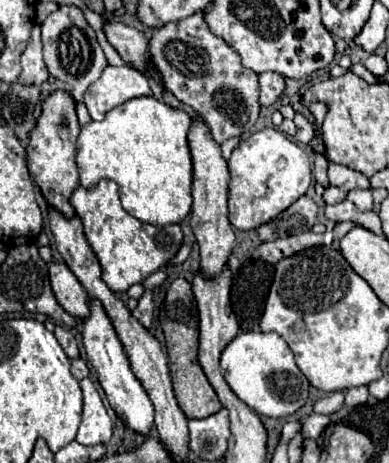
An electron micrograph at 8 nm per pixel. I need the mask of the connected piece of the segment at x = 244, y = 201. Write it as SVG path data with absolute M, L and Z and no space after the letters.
M274 128L258 130L250 138L240 142L240 146L234 148L232 158L228 160L228 170L230 170L228 218L230 224L238 230L256 230L258 226L274 220L292 202L306 194L312 180L308 154L298 144L288 140L286 134Z

